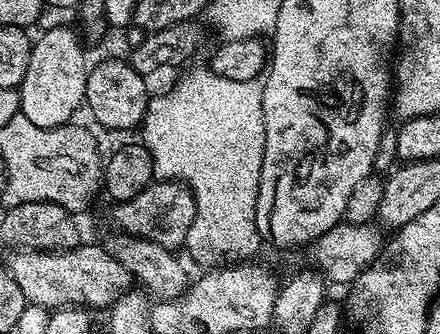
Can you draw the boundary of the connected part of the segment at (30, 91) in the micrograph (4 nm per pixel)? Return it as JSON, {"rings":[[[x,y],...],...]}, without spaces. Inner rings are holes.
{"rings":[[[61,26],[42,31],[33,42],[30,63],[27,64],[27,73],[21,81],[19,92],[21,114],[39,128],[55,128],[70,123],[78,108],[84,105],[89,63],[87,64],[83,54],[80,35],[73,30],[72,27]]]}

